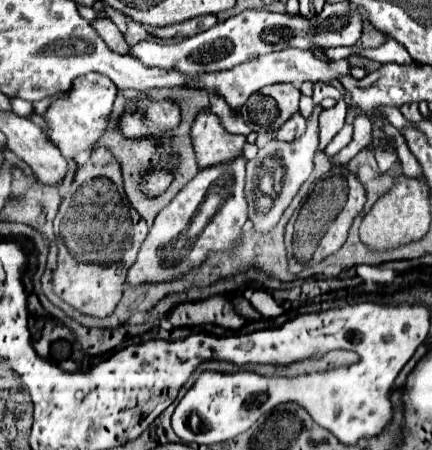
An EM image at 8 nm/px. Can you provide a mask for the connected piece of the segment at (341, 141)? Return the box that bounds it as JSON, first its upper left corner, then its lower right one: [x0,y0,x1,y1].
[326,123,354,157]

